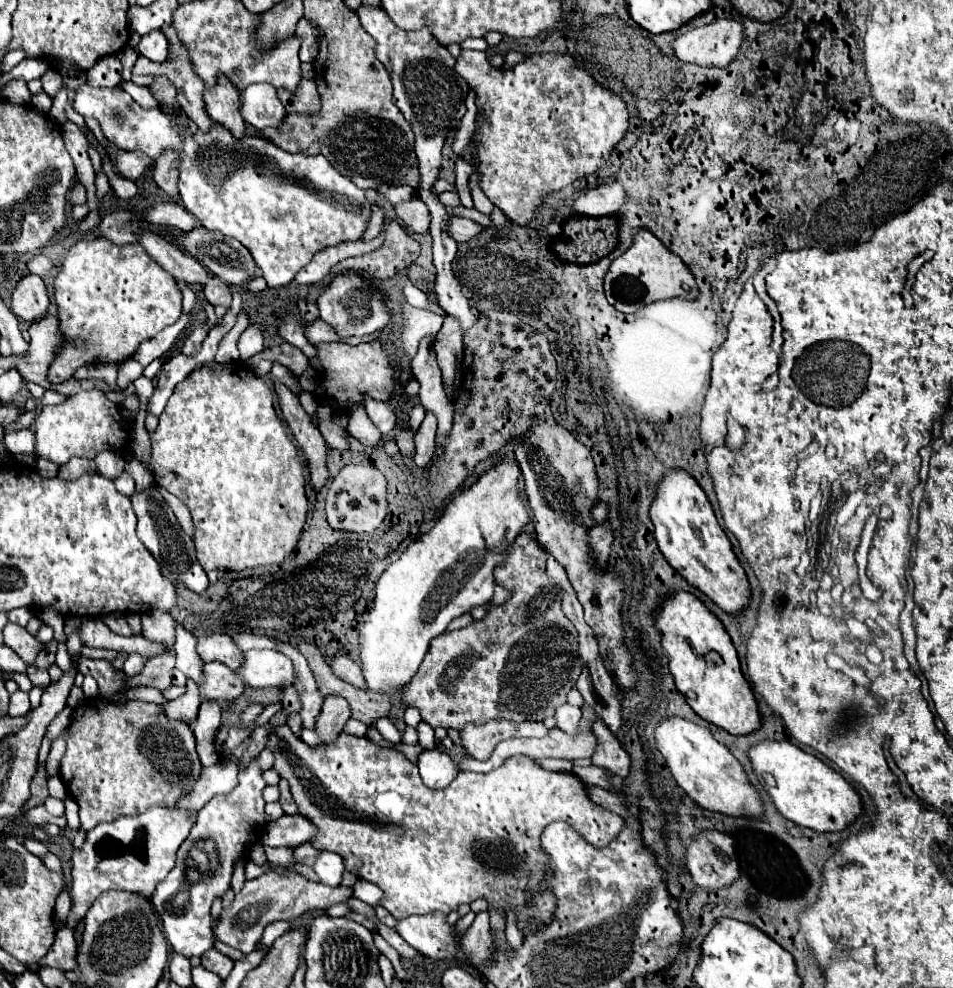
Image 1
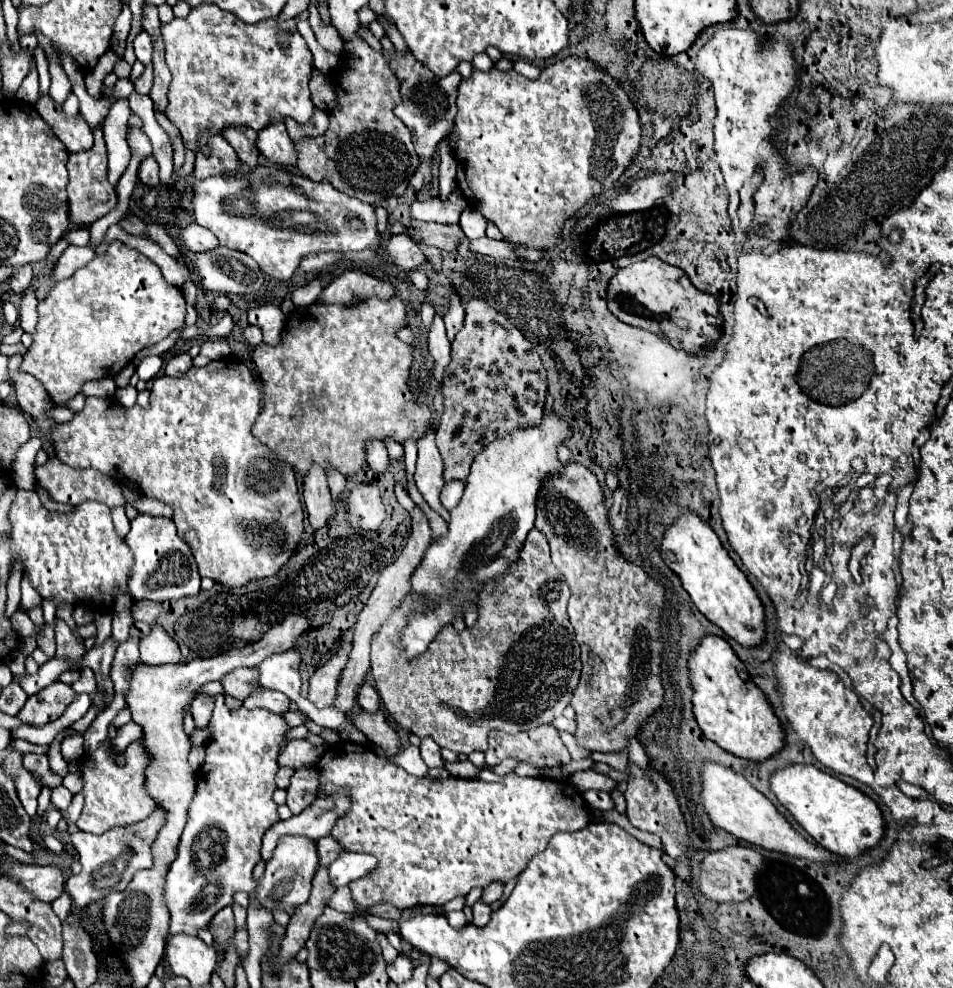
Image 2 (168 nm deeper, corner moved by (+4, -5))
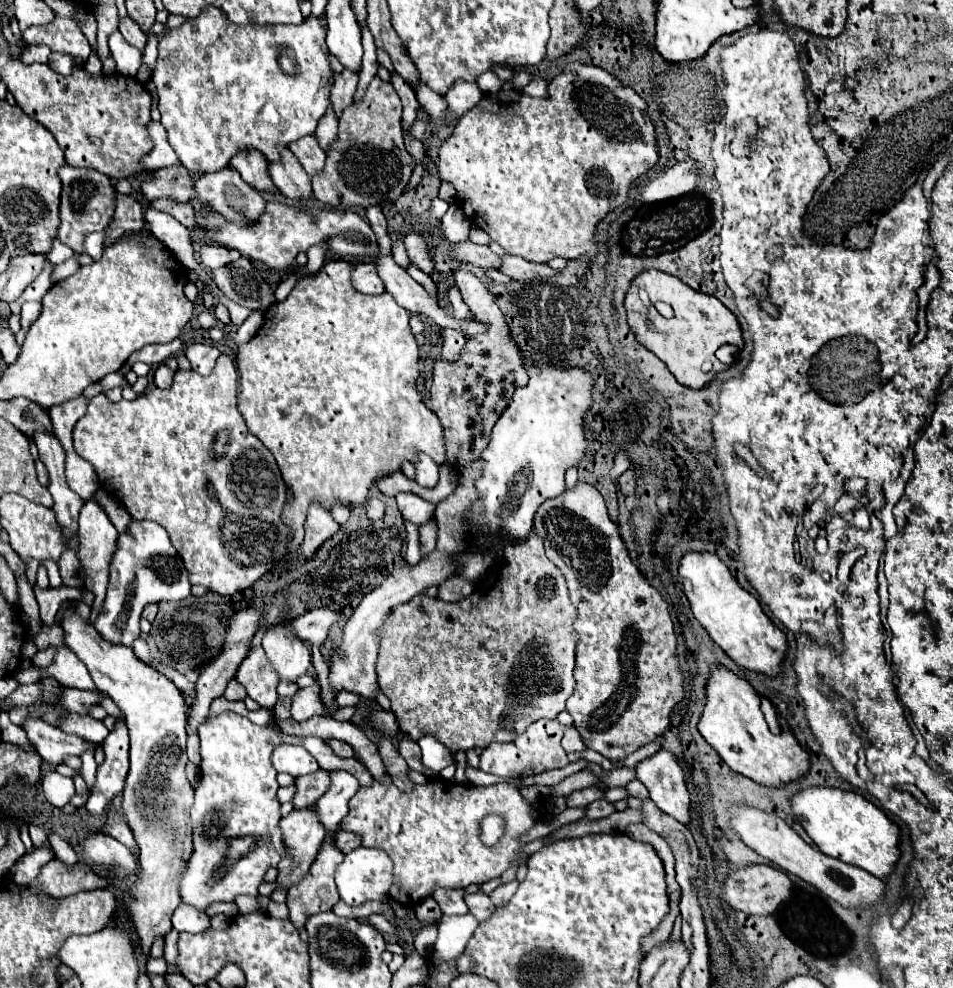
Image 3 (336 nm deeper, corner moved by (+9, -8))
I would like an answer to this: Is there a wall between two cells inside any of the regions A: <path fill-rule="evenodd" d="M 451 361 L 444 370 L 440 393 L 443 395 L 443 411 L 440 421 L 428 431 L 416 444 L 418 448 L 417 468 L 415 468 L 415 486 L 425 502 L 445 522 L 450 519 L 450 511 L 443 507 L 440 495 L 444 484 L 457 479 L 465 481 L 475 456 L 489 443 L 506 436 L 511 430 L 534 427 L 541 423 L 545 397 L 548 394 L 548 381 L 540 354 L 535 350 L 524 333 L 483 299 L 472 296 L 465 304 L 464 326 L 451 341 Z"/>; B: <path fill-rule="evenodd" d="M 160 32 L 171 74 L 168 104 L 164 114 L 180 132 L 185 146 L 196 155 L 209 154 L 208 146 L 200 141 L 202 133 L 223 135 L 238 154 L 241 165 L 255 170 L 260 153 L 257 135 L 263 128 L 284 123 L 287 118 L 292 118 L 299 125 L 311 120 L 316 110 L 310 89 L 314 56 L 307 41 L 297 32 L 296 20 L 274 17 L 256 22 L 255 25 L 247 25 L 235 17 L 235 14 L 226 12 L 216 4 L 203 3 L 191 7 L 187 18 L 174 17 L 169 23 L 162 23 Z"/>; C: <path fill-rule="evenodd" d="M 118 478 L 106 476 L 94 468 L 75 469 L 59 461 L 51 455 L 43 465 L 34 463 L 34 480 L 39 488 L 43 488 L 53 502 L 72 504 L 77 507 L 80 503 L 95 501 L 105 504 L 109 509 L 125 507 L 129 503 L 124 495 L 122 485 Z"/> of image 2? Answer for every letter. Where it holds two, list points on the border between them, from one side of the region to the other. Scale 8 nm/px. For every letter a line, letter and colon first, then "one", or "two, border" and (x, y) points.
A: two, border (434, 427), (434, 441), (443, 463), (443, 478), (446, 482)
B: two, border (257, 133), (250, 127), (239, 128), (232, 126), (227, 127), (222, 134)
C: one

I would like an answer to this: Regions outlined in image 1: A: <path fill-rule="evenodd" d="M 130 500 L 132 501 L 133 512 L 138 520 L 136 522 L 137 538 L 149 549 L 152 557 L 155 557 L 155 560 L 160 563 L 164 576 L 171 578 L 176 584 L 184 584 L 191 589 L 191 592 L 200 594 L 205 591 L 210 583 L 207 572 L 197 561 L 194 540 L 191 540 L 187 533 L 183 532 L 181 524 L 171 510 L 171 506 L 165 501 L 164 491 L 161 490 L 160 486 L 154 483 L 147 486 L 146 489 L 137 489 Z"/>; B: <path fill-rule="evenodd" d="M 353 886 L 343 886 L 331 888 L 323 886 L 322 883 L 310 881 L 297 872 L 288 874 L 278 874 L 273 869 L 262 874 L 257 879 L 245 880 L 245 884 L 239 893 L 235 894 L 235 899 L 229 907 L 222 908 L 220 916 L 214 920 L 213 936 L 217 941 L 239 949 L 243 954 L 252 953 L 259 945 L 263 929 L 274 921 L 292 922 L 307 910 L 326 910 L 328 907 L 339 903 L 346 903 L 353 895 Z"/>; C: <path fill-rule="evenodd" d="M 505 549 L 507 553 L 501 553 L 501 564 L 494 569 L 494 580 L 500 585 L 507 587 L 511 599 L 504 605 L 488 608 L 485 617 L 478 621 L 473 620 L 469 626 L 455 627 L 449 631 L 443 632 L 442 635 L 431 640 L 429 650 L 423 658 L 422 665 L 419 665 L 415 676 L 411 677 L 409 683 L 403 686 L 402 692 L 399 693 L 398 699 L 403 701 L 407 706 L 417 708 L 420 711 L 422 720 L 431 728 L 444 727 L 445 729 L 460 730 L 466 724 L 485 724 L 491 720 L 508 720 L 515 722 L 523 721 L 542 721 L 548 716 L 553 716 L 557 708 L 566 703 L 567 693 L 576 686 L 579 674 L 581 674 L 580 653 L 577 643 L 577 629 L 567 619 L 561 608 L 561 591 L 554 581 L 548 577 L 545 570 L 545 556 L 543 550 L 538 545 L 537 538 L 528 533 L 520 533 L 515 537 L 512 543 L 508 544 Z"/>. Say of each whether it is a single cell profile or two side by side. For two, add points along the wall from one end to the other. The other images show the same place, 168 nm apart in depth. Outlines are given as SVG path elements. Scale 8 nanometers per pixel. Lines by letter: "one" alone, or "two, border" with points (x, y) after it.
A: one
B: one
C: one

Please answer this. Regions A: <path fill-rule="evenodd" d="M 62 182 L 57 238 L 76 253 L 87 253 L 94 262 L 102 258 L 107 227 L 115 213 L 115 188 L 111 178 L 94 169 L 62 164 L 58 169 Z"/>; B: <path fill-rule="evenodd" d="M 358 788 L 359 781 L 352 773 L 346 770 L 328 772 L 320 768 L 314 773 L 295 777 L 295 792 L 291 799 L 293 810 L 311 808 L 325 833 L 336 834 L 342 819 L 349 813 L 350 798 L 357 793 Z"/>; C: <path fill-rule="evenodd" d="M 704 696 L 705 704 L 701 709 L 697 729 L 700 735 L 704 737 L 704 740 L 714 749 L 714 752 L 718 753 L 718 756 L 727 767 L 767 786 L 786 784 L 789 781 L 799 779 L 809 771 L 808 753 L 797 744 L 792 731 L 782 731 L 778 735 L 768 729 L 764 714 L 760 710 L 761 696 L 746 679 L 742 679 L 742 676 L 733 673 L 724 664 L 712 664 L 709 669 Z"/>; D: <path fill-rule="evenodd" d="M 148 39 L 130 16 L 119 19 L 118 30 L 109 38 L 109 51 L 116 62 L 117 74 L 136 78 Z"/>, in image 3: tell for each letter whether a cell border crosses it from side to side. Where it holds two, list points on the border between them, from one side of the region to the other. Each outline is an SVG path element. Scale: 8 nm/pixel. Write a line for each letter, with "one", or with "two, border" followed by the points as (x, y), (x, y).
A: two, border (106, 228), (94, 230), (84, 238), (83, 252)
B: two, border (331, 772), (329, 774), (331, 781), (329, 786), (311, 807)
C: one
D: two, border (119, 29), (122, 36), (141, 51)

